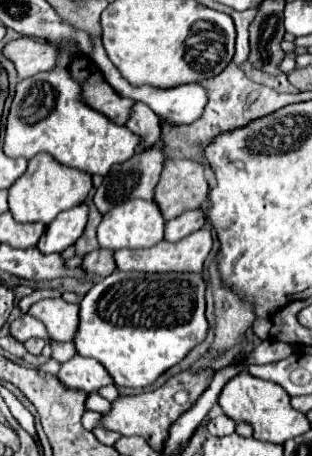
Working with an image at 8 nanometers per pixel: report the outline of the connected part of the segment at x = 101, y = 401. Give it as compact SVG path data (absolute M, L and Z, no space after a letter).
M92 392L92 394L88 394L86 406L88 406L88 410L100 412L100 414L106 414L106 412L110 410L110 402L108 402L106 398L102 398L98 392Z

